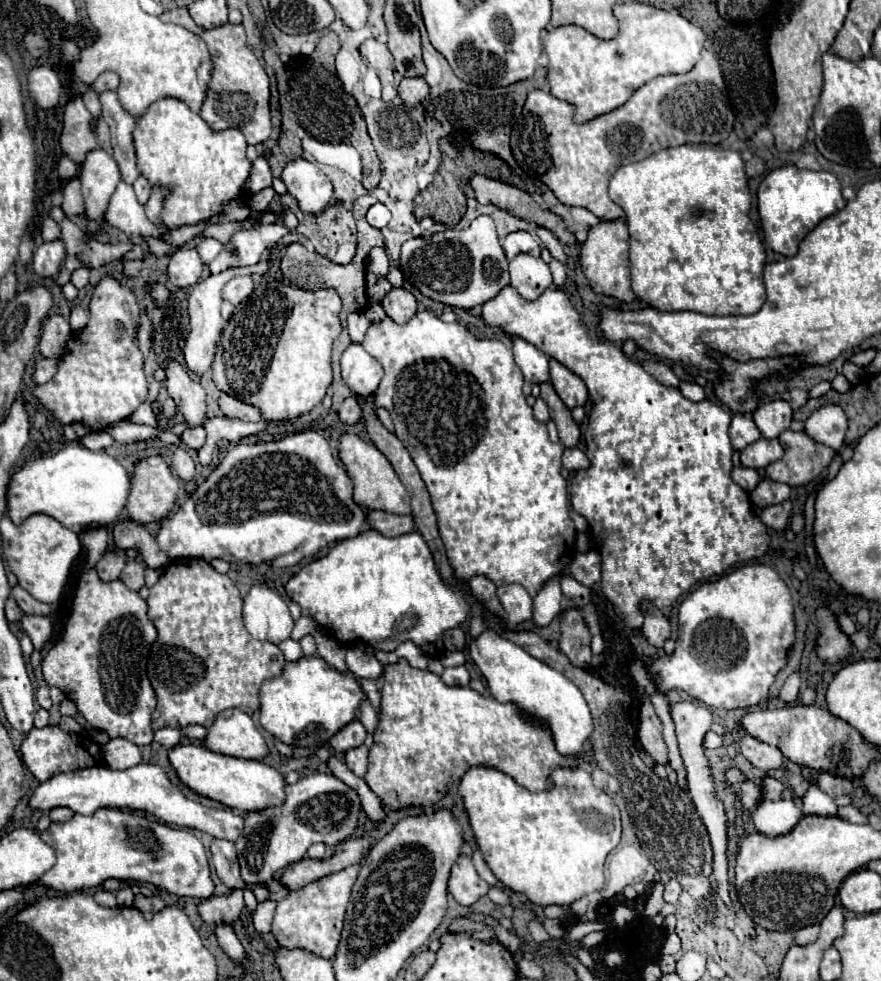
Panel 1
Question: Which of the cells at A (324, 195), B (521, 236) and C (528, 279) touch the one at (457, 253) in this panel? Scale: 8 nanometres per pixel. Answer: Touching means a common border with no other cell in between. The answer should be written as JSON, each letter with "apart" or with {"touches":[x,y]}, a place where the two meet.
{"A":"apart","B":{"touches":[504,250]},"C":{"touches":[508,272]}}

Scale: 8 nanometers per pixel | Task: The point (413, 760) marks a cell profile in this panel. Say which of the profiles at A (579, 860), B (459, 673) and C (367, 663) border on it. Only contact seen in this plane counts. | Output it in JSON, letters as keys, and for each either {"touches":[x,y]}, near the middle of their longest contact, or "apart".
{"A":{"touches":[516,781]},"B":{"touches":[451,685]},"C":{"touches":[383,673]}}

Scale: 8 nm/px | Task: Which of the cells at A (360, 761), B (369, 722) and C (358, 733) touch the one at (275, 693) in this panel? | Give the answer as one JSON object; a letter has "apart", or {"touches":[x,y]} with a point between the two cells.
{"A":"apart","B":{"touches":[359,708]},"C":{"touches":[341,729]}}

